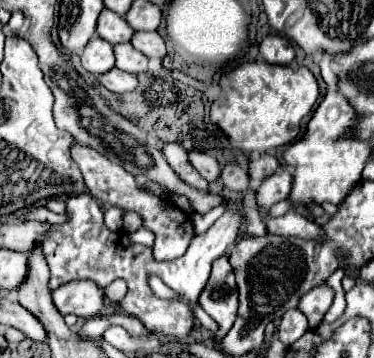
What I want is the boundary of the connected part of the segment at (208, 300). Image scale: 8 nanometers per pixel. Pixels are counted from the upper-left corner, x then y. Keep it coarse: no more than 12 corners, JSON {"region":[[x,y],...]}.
{"region":[[228,256],[212,266],[200,296],[224,338],[238,314],[238,286]]}

